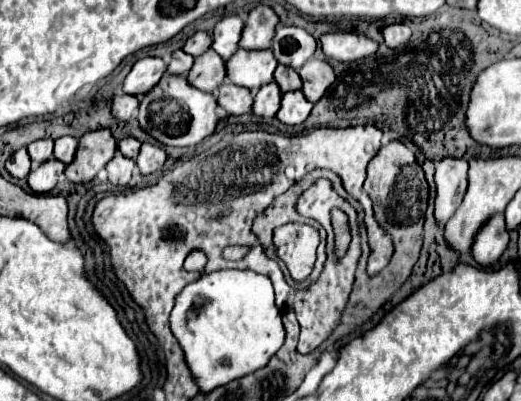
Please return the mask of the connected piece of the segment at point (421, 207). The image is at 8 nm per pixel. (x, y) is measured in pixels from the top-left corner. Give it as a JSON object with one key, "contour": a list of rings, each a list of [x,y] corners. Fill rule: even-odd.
{"contour":[[[392,141],[384,145],[374,159],[368,163],[368,179],[366,179],[366,193],[370,195],[374,203],[374,217],[376,221],[390,233],[394,243],[394,255],[390,259],[390,265],[386,267],[384,275],[368,277],[362,273],[362,269],[356,273],[354,289],[350,293],[346,309],[350,313],[344,315],[346,325],[354,325],[354,331],[360,329],[366,321],[372,319],[372,315],[400,289],[400,285],[410,277],[414,263],[420,255],[420,243],[422,243],[422,225],[424,225],[424,213],[428,205],[428,183],[424,179],[422,167],[416,163],[416,157],[410,149],[406,149],[400,141]]]}

